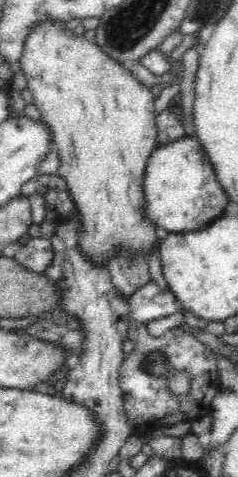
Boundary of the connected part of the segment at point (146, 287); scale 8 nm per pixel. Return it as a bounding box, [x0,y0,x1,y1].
[128,279,180,321]

